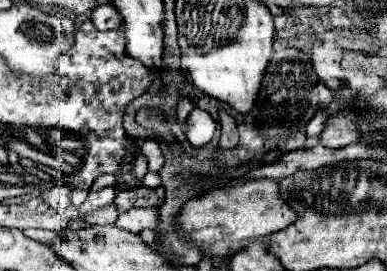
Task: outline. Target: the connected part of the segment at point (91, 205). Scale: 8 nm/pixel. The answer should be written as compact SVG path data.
M103 188L97 192L89 192L87 200L83 202L83 208L85 208L85 212L91 212L95 208L103 208L103 206L111 204L113 198L115 198L115 188Z

